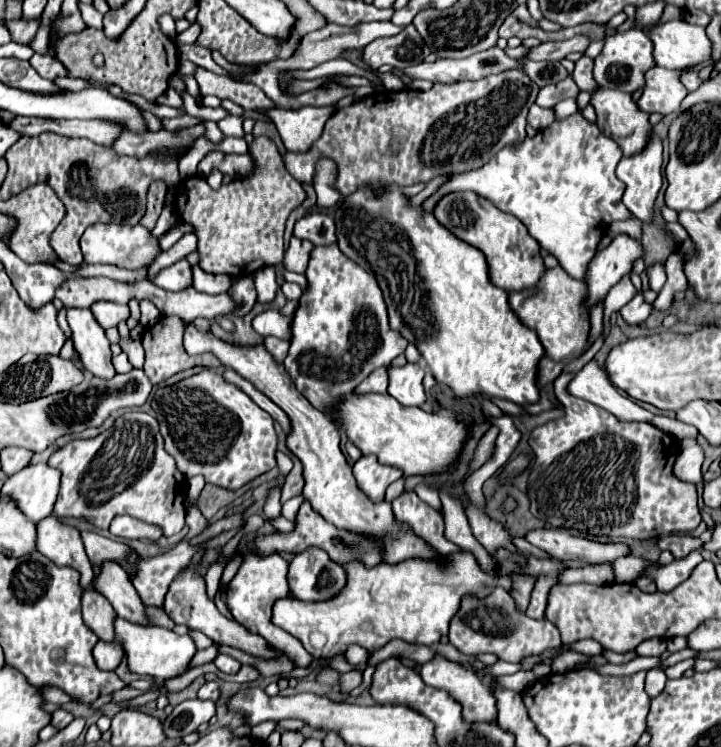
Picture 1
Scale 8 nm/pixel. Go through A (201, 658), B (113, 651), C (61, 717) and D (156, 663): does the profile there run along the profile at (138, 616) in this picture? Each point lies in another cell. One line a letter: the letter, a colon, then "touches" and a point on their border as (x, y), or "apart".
A: apart
B: apart
C: apart
D: touches (132, 622)

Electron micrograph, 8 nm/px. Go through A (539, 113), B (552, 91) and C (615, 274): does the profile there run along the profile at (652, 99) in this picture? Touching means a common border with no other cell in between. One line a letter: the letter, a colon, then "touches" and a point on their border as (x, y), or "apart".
A: apart
B: apart
C: apart

